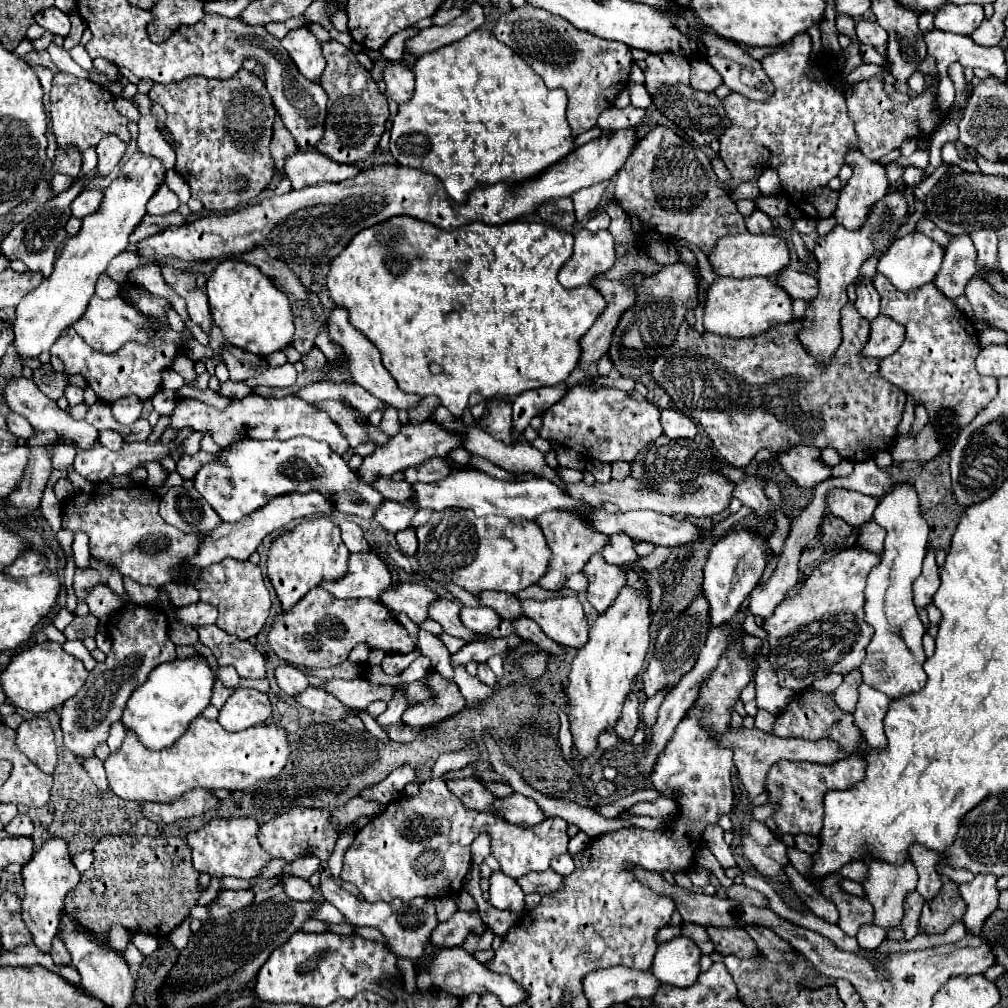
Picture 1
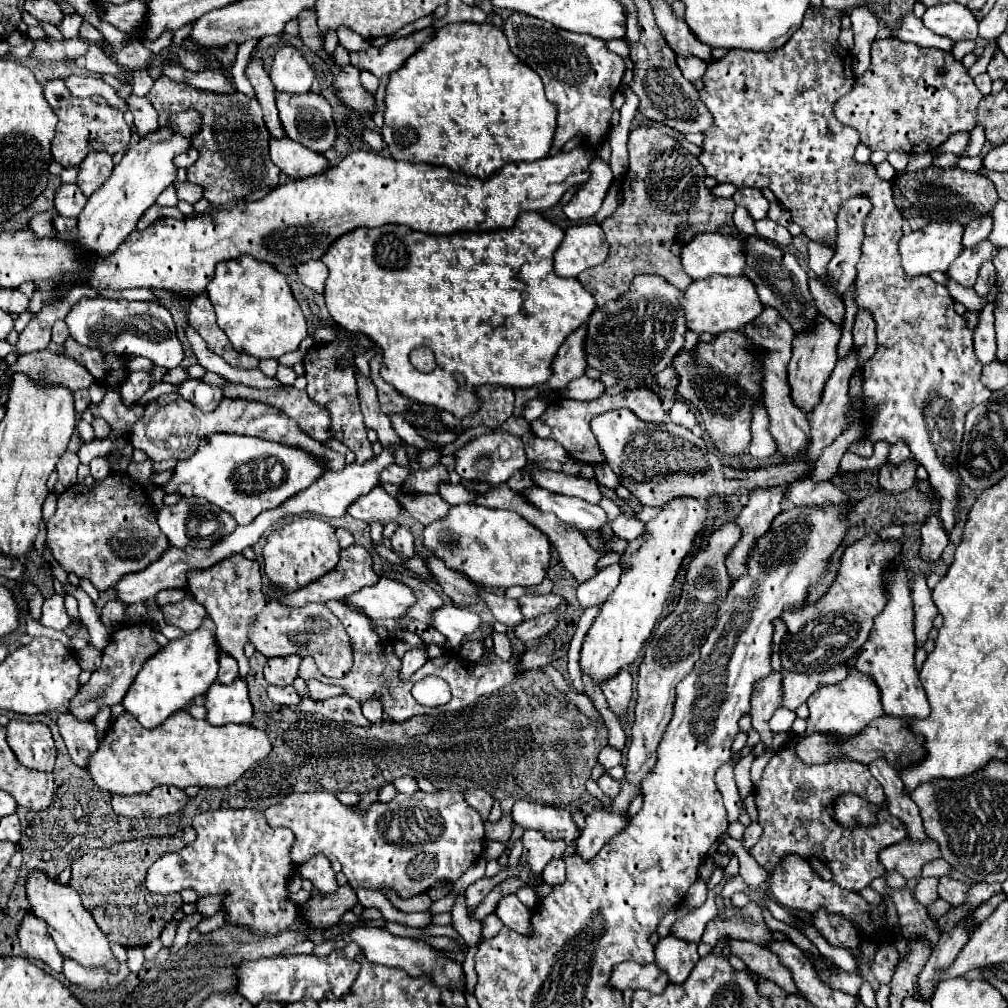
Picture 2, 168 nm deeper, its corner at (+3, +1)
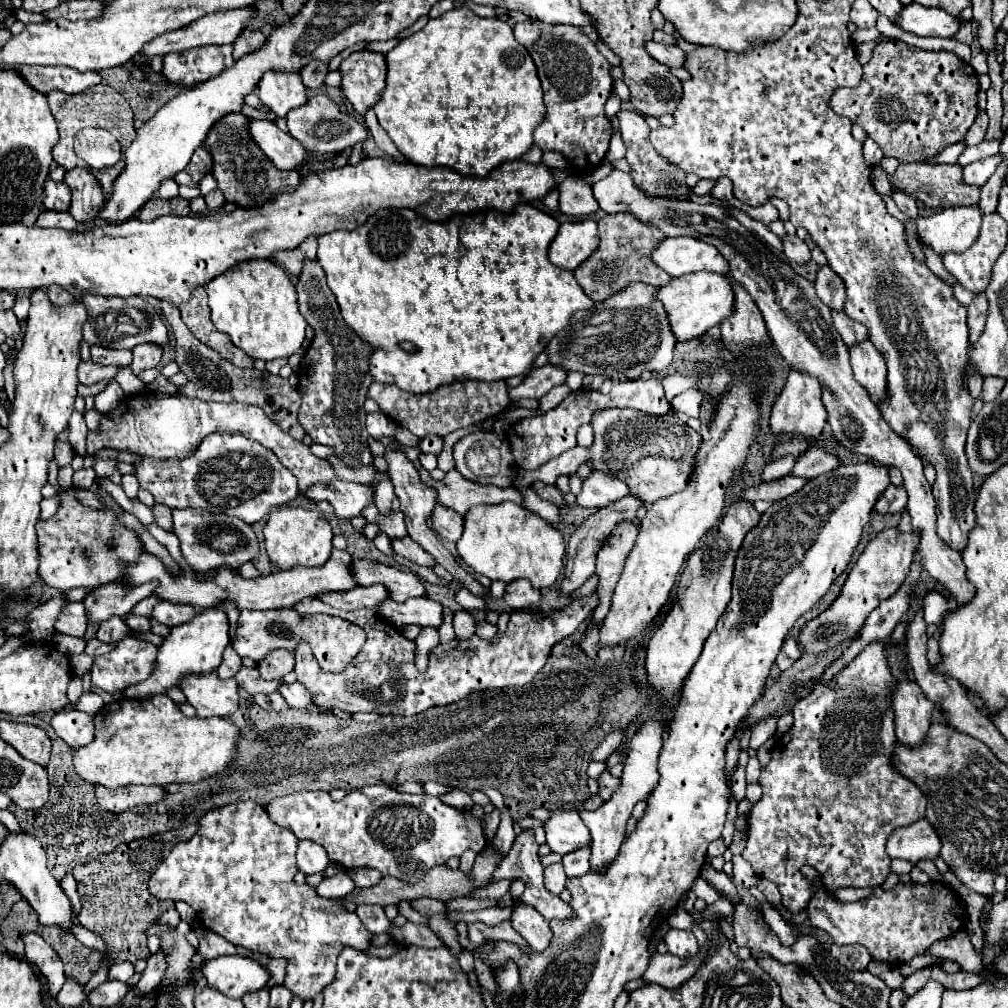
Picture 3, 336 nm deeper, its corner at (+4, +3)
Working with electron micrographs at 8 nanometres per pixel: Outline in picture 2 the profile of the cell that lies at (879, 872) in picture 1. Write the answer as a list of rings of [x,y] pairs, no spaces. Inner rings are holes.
[[[903,839],[891,847],[885,847],[879,853],[879,861],[885,867],[885,873],[899,873],[905,879],[919,877],[921,867],[937,857],[941,857],[941,851],[931,839],[921,843]]]

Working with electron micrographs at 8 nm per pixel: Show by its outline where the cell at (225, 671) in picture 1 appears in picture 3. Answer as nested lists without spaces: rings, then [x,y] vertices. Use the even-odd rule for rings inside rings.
[[[228,645],[226,651],[224,651],[224,661],[222,661],[220,667],[216,669],[218,677],[220,677],[220,679],[230,679],[230,677],[234,677],[234,675],[240,671],[240,667],[242,667],[242,661],[240,661],[238,653]]]

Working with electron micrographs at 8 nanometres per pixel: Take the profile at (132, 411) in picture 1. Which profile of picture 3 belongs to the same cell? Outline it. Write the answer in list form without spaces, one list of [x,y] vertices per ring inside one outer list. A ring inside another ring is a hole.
[[[142,343],[140,347],[134,347],[132,349],[134,353],[134,361],[132,361],[132,371],[134,375],[138,375],[142,369],[148,369],[148,367],[156,367],[160,363],[160,357],[162,357],[162,347],[156,347],[152,343]]]

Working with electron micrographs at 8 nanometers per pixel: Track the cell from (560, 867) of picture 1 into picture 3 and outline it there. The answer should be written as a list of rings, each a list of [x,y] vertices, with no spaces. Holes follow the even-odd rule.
[[[554,863],[544,869],[544,887],[548,891],[552,891],[552,895],[560,895],[564,891],[566,875],[562,869],[562,863]]]

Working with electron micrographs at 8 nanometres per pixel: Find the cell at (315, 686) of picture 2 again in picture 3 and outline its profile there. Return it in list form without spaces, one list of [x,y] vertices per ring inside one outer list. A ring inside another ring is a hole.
[[[282,683],[278,687],[278,693],[286,699],[286,703],[290,707],[296,707],[296,709],[306,709],[310,705],[310,699],[312,699],[312,695],[308,691],[304,691],[304,687],[300,683],[292,683],[292,685]]]

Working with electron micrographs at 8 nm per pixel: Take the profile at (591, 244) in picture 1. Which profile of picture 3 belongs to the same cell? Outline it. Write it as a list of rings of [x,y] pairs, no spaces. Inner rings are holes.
[[[594,219],[566,221],[550,243],[550,261],[562,269],[574,271],[598,247],[598,231]]]

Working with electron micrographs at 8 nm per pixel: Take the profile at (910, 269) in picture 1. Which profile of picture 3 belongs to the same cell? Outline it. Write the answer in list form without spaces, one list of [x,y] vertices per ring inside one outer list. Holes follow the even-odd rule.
[[[976,205],[972,207],[952,207],[930,217],[916,219],[918,233],[938,255],[948,251],[960,253],[972,247],[978,239],[982,223],[982,213]]]

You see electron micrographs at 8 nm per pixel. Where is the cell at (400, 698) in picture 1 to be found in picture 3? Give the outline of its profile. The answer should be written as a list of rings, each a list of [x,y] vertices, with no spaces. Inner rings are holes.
[[[436,627],[422,629],[418,639],[416,639],[416,649],[418,649],[416,651],[416,663],[426,663],[426,667],[428,667],[428,653],[438,643],[440,643],[440,637],[438,637],[438,629]]]

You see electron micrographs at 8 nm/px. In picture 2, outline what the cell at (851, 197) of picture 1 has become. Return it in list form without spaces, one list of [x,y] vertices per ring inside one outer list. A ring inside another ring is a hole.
[[[849,197],[837,213],[837,245],[827,271],[839,293],[855,281],[855,265],[861,257],[861,241],[865,237],[863,225],[869,209],[867,197]]]

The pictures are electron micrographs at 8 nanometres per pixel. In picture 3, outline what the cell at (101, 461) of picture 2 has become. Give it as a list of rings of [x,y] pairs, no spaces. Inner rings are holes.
[[[80,469],[74,473],[72,483],[76,489],[90,489],[94,485],[94,479],[96,479],[94,469]]]

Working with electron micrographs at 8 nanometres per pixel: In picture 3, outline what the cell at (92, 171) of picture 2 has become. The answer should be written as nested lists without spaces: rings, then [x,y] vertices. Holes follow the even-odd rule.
[[[76,167],[66,171],[64,183],[72,189],[72,201],[70,201],[68,213],[78,223],[94,221],[96,211],[100,211],[100,203],[104,201],[96,177],[88,169]]]

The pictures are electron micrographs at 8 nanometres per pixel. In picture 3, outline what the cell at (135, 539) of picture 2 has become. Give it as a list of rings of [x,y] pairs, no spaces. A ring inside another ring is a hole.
[[[74,489],[70,491],[62,491],[60,497],[62,497],[62,507],[58,511],[58,515],[50,517],[50,519],[38,519],[36,523],[36,531],[38,531],[38,553],[40,553],[40,577],[44,579],[44,583],[48,587],[54,587],[54,589],[60,589],[60,591],[66,591],[66,589],[72,589],[72,587],[90,587],[90,589],[96,589],[100,585],[106,585],[114,579],[120,577],[122,573],[122,563],[132,563],[136,561],[136,557],[140,555],[140,539],[126,527],[122,527],[116,519],[116,511],[120,511],[118,503],[106,495],[106,493],[100,493],[104,497],[104,501],[110,505],[110,509],[104,509],[104,511],[94,511],[94,509],[88,509],[88,507],[82,507],[76,499],[74,499]]]

